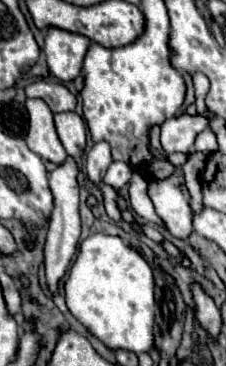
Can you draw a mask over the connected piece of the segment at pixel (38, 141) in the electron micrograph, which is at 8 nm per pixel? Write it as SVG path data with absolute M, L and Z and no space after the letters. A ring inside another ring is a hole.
M34 98L26 100L26 108L30 114L30 128L26 134L28 148L36 152L42 160L60 166L68 158L68 154L56 134L52 122L52 110L46 106L46 102L38 102Z

